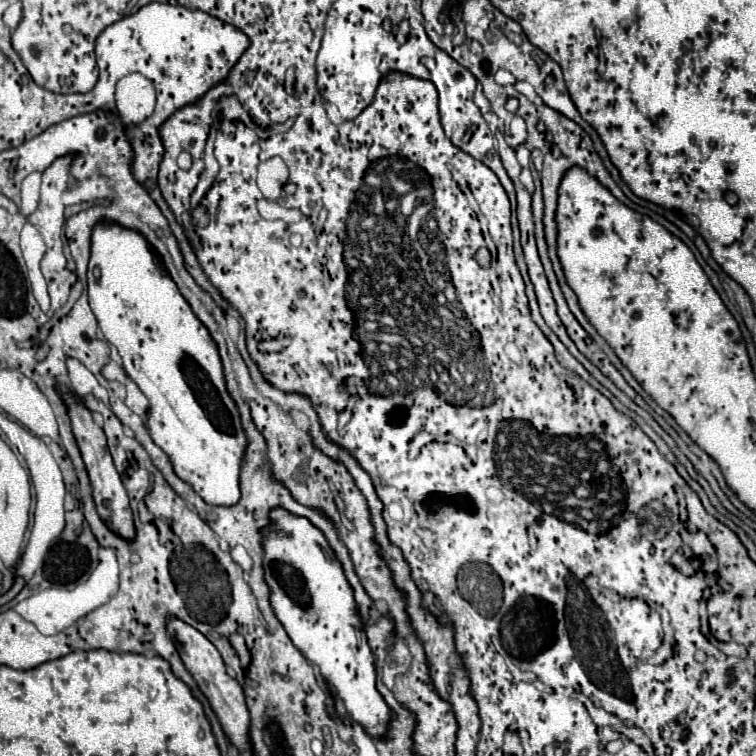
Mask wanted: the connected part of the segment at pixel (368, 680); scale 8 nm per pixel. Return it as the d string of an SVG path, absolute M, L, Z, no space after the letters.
M274 508L270 518L270 528L274 528L278 536L268 532L270 528L264 530L264 572L272 588L270 602L276 618L286 628L294 646L320 670L328 690L344 702L346 718L358 722L372 738L382 738L390 722L390 708L374 686L374 656L362 632L362 620L352 588L344 578L342 564L334 556L324 534L306 518L292 516L282 508Z

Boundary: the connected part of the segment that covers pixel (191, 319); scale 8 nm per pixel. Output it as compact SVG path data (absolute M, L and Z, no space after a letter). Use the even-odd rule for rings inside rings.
M98 224L92 232L92 254L90 254L90 264L88 264L88 298L90 298L90 308L98 320L98 326L104 334L104 338L118 348L120 356L122 356L122 362L124 362L124 368L128 372L128 376L136 382L136 386L144 392L144 396L150 400L150 410L148 410L148 428L150 428L150 436L152 440L166 452L166 456L170 458L172 462L172 468L176 472L178 478L182 478L186 484L190 484L206 504L212 504L212 506L232 506L240 500L240 488L238 488L238 474L240 474L240 462L242 462L242 456L244 456L244 448L246 448L246 434L242 430L242 424L240 424L240 414L226 390L226 384L224 384L224 372L222 372L222 362L220 362L220 356L218 356L218 348L214 344L214 340L210 338L208 330L204 328L204 324L194 316L190 304L182 298L182 294L178 292L176 284L172 282L172 278L168 276L168 272L164 270L162 266L162 260L158 258L158 254L152 250L152 246L146 242L144 236L140 236L138 232L134 230L128 230L128 228L122 228L118 224ZM94 268L100 270L100 280L94 278Z

